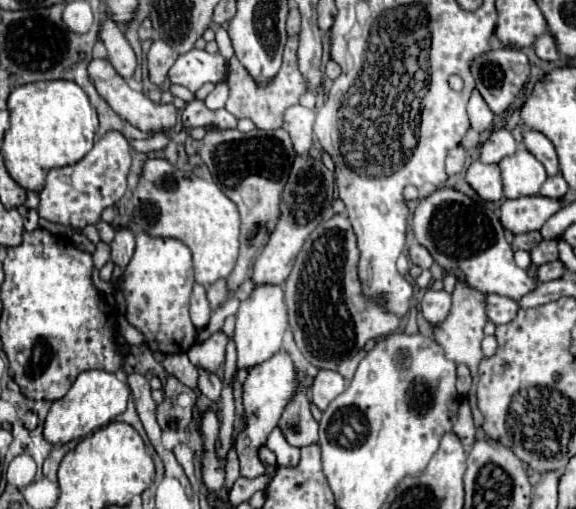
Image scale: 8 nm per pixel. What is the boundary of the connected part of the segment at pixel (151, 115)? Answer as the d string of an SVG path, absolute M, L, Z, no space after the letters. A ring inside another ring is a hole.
M92 58L92 62L88 64L88 74L98 90L98 94L108 102L108 106L126 122L130 122L132 126L144 130L144 132L162 132L162 130L170 130L176 124L178 118L178 110L172 104L158 104L148 100L142 92L136 92L128 86L128 82L124 78L120 78L116 74L116 70L112 68L112 64L108 60L100 60L100 58Z

